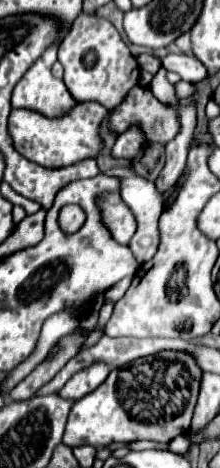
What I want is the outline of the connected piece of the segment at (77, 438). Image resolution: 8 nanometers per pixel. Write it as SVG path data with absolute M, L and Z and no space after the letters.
M161 352L113 368L97 392L89 392L85 400L73 404L63 442L71 448L81 444L101 448L131 440L171 442L175 436L189 432L201 374L195 360L185 352Z

